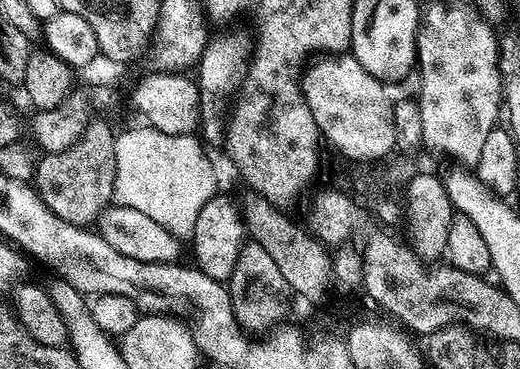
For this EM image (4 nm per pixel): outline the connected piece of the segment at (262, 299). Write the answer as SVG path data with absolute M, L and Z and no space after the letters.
M244 242L243 248L237 253L237 265L233 265L233 273L225 286L231 294L233 313L244 331L265 333L286 320L283 318L287 315L287 298L292 298L293 292L287 286L285 277L281 277L281 269L277 269L273 257L269 257L261 245Z

